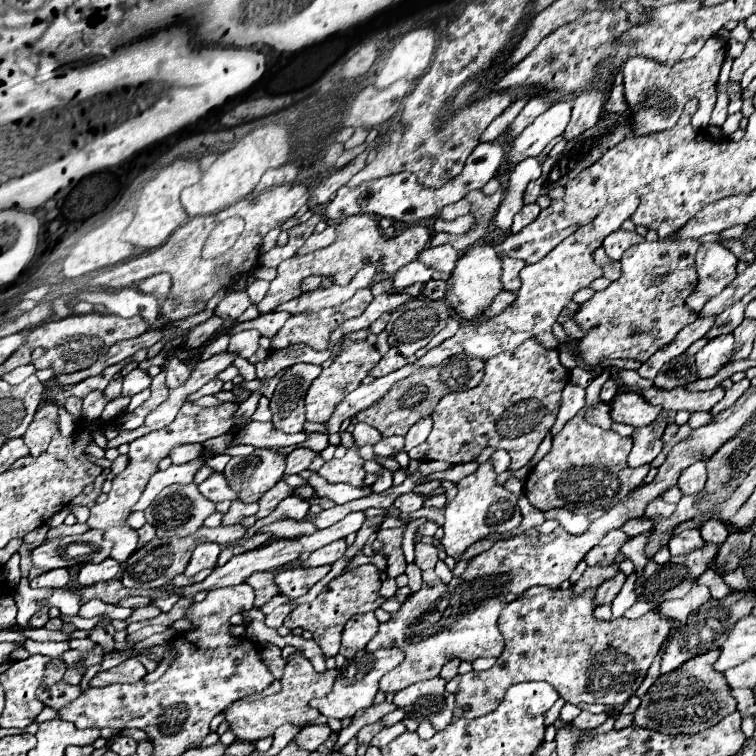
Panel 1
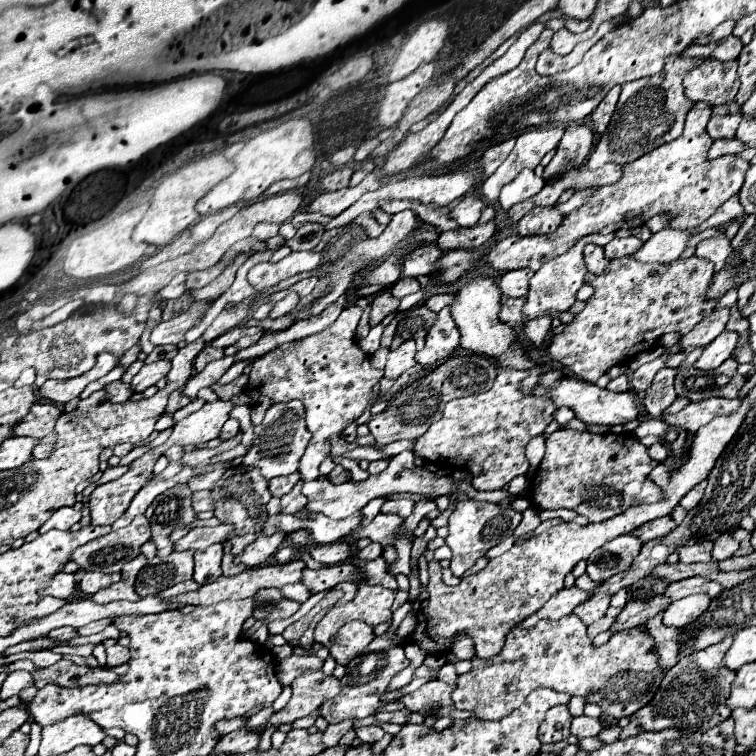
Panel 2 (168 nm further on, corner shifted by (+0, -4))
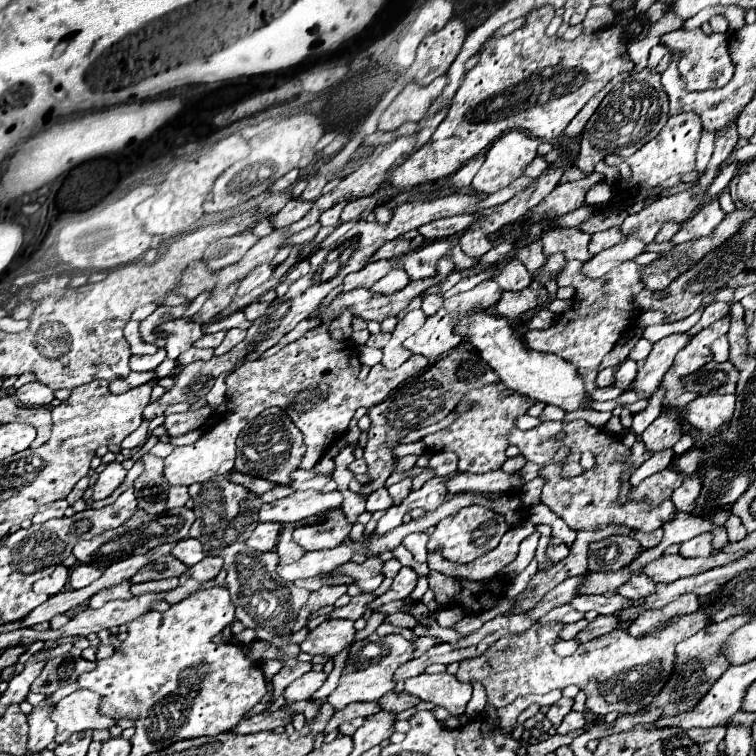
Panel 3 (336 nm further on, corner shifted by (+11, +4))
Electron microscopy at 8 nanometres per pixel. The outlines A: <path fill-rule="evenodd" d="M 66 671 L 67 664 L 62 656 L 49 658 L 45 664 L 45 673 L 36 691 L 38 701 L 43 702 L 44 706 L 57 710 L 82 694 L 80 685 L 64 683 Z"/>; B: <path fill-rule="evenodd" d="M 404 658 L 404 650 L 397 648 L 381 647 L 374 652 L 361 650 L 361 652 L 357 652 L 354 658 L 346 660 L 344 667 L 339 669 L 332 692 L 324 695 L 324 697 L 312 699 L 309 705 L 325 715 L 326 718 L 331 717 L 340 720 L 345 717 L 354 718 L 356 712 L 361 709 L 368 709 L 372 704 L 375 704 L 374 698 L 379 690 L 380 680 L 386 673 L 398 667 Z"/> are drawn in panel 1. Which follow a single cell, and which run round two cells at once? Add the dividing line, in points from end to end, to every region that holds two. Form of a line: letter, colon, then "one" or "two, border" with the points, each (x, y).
A: one
B: one

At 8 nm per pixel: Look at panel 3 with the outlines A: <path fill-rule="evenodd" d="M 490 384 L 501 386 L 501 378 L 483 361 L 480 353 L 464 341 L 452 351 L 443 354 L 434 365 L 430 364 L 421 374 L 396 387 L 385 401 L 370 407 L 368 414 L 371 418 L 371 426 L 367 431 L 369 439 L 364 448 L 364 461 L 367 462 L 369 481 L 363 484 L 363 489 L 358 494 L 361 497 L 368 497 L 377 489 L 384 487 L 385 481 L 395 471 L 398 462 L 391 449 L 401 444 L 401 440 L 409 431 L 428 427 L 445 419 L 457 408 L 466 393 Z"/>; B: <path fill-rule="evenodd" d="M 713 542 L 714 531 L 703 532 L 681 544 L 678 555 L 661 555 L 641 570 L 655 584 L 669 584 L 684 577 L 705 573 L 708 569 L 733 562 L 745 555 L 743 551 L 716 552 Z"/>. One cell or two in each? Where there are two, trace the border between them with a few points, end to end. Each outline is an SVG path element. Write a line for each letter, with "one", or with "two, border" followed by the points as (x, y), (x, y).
A: one
B: two, border (715, 551), (707, 557), (685, 557), (678, 554)

